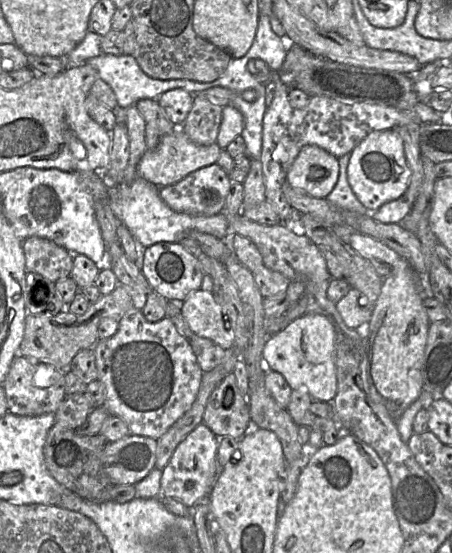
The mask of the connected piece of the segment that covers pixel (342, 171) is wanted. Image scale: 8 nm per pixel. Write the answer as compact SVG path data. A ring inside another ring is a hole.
M350 153L339 157L339 176L338 180L324 199L338 209L348 210L360 215L370 214L369 211L356 197L352 191L347 179L347 166L349 163Z

